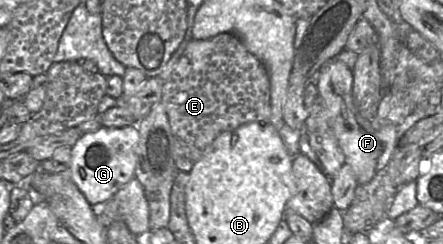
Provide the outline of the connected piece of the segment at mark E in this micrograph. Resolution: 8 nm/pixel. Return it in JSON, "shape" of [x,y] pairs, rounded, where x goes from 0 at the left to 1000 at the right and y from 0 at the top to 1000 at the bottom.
{"shape":[[[499,135],[474,160],[433,160],[370,344],[366,426],[393,561],[397,684],[404,701],[427,709],[463,611],[503,541],[530,533],[564,500],[609,504],[609,328],[594,258],[558,205],[533,143]]]}

